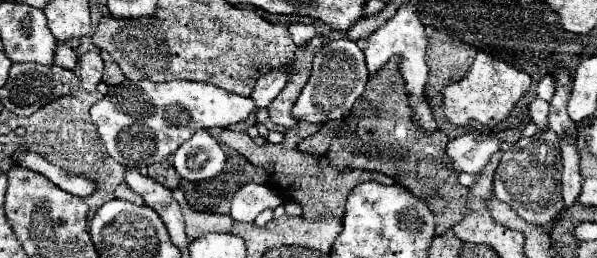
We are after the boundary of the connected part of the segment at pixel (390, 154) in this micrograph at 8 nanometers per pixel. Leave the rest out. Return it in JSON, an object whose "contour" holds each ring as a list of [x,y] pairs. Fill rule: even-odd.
{"contour":[[[392,56],[368,78],[362,96],[354,102],[348,116],[342,118],[344,126],[336,130],[326,158],[338,172],[358,168],[394,176],[396,184],[410,190],[416,198],[426,200],[436,222],[434,236],[440,236],[466,214],[466,188],[458,184],[458,172],[448,168],[450,160],[444,154],[448,144],[446,134],[438,130],[434,136],[426,136],[414,128],[410,116],[404,80],[398,72],[398,56]]]}

